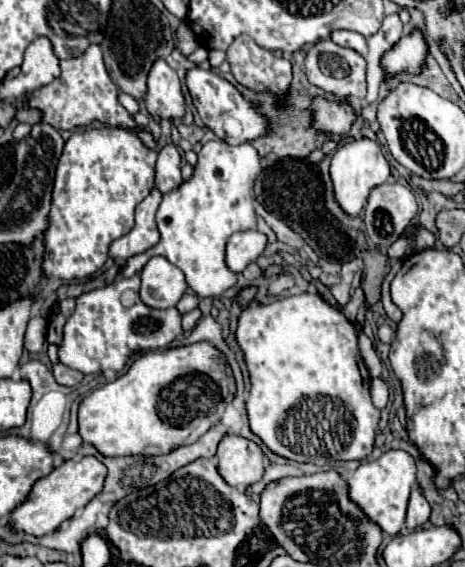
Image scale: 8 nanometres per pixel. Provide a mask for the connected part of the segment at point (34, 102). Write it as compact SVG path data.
M91 45L81 57L75 57L73 61L61 61L61 75L53 83L33 91L29 95L29 107L41 109L43 121L53 125L55 129L73 129L73 127L83 127L93 121L99 121L113 127L137 131L139 139L147 147L151 149L155 147L155 139L149 133L139 131L131 113L127 113L125 107L117 101L117 85L113 85L113 81L105 71L99 45Z

